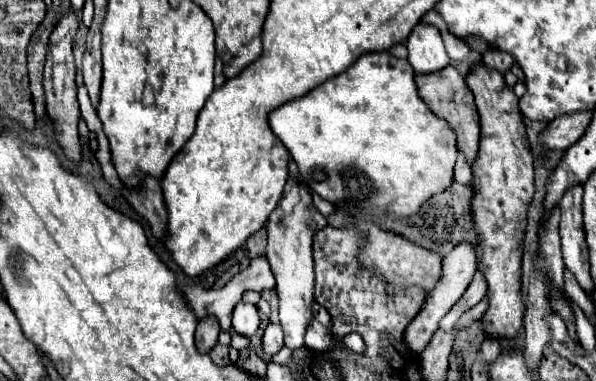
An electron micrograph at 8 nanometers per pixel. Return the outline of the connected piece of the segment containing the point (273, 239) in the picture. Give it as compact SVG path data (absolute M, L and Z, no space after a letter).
M299 184L299 204L291 214L285 214L281 206L267 220L269 244L267 244L267 260L271 264L273 276L277 280L277 296L279 296L279 320L285 332L285 346L289 350L297 350L303 346L303 336L313 316L315 302L315 270L313 270L313 236L327 226L325 216L313 206L311 194L305 184Z

